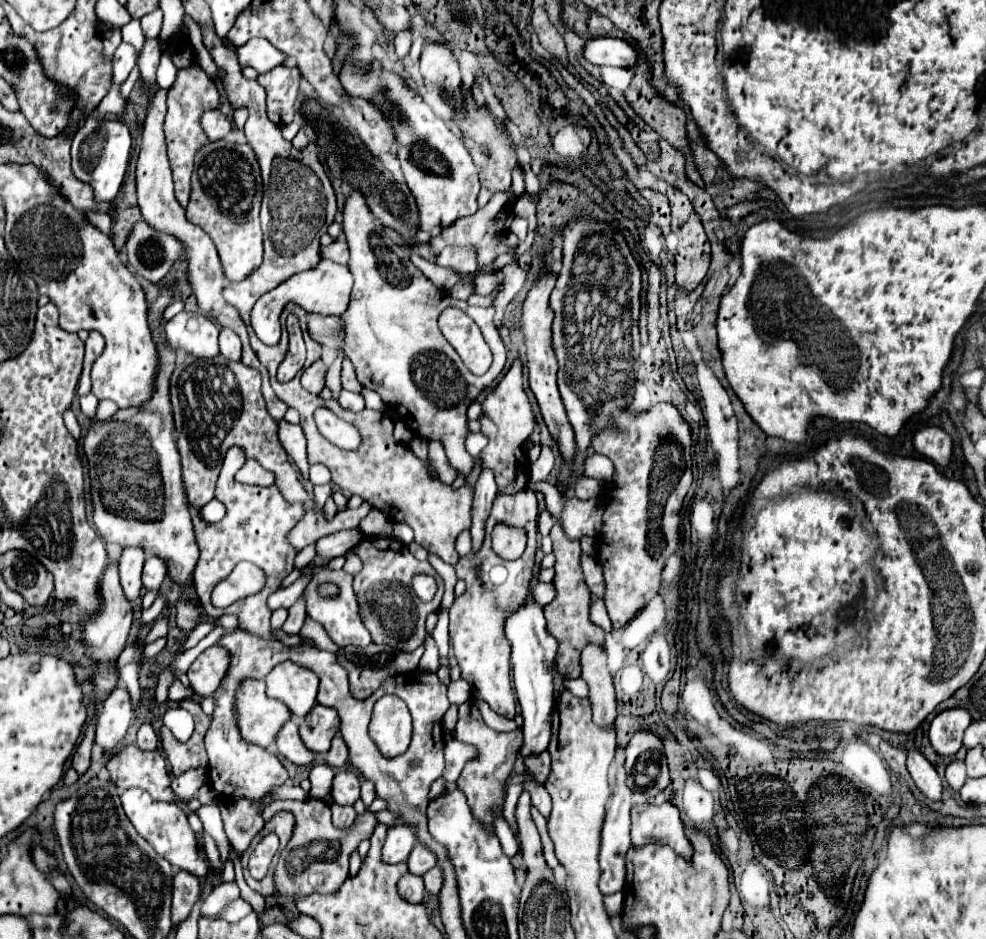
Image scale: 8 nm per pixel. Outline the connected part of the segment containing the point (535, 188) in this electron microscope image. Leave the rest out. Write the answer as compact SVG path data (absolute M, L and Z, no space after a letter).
M524 167L524 179L526 179L526 193L530 193L534 199L538 199L538 191L540 191L540 183L536 179L536 175L532 175L526 167Z

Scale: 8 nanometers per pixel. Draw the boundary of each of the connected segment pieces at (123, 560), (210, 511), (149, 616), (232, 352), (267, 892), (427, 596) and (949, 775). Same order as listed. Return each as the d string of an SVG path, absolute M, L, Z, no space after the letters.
M126 547L120 557L120 583L130 601L140 597L142 589L142 567L144 567L144 551L138 547Z
M212 499L200 513L206 517L206 521L210 521L210 523L218 523L220 519L224 519L224 515L226 515L226 507L224 507L222 503L218 503L216 499Z
M157 596L152 606L148 609L142 609L141 619L146 624L151 624L156 620L165 609L166 599L164 596Z
M232 329L220 331L220 355L228 361L240 361L240 339L232 333Z
M248 851L242 855L242 865L244 865L244 875L248 877L248 885L250 885L254 891L258 891L260 895L264 895L264 897L274 895L274 877L264 877L262 881L254 881L254 879L248 875L248 869L246 869L246 859L248 859Z
M426 575L414 577L414 591L422 601L430 601L434 597L434 593L436 593L434 577L426 577Z
M952 761L948 767L946 767L946 781L948 781L948 785L954 789L954 791L958 791L962 785L964 785L964 781L966 781L966 763L964 761Z

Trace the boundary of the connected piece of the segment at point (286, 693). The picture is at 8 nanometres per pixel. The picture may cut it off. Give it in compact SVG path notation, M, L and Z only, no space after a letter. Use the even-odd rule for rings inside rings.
M292 661L276 665L266 675L266 693L268 697L280 699L288 705L294 715L304 717L316 705L318 677Z

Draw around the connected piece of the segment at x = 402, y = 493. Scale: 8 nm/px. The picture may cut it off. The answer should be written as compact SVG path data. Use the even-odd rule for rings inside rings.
M252 331L250 345L256 351L260 363L268 369L270 383L276 396L284 401L288 407L294 407L300 413L300 425L302 425L304 435L308 439L310 463L326 465L332 473L332 481L340 489L346 489L352 495L360 495L364 501L368 501L376 509L380 509L392 521L396 521L396 517L398 517L400 523L406 523L414 529L416 543L420 543L428 553L440 557L444 563L456 565L458 553L454 549L454 541L456 541L458 533L470 529L470 525L472 525L474 489L470 485L454 489L452 485L444 485L440 479L432 479L426 463L422 459L418 459L408 445L404 447L394 439L394 435L392 435L394 423L388 415L384 415L380 411L364 409L360 413L352 413L352 411L342 409L338 403L328 401L328 407L334 413L338 413L342 419L346 419L348 423L356 425L360 429L360 435L362 435L362 445L358 451L344 451L344 449L332 445L326 437L320 435L316 421L314 421L314 411L318 407L324 407L326 401L320 399L318 395L306 393L302 389L300 383L302 374L300 373L288 383L281 383L276 377L278 365L284 359L284 353L288 347L286 331L281 334L280 343L274 347L268 347L262 341L258 341L258 337Z

